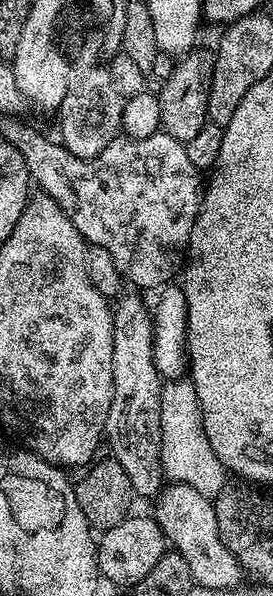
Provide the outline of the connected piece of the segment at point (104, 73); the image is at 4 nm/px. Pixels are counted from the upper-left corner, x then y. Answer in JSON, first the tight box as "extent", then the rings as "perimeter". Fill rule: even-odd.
{"extent":[56,68,124,159],"perimeter":[[[109,68],[90,69],[79,76],[64,95],[64,103],[56,110],[58,129],[62,132],[60,144],[80,159],[92,159],[104,151],[123,132],[122,109],[124,98],[112,83]]]}

